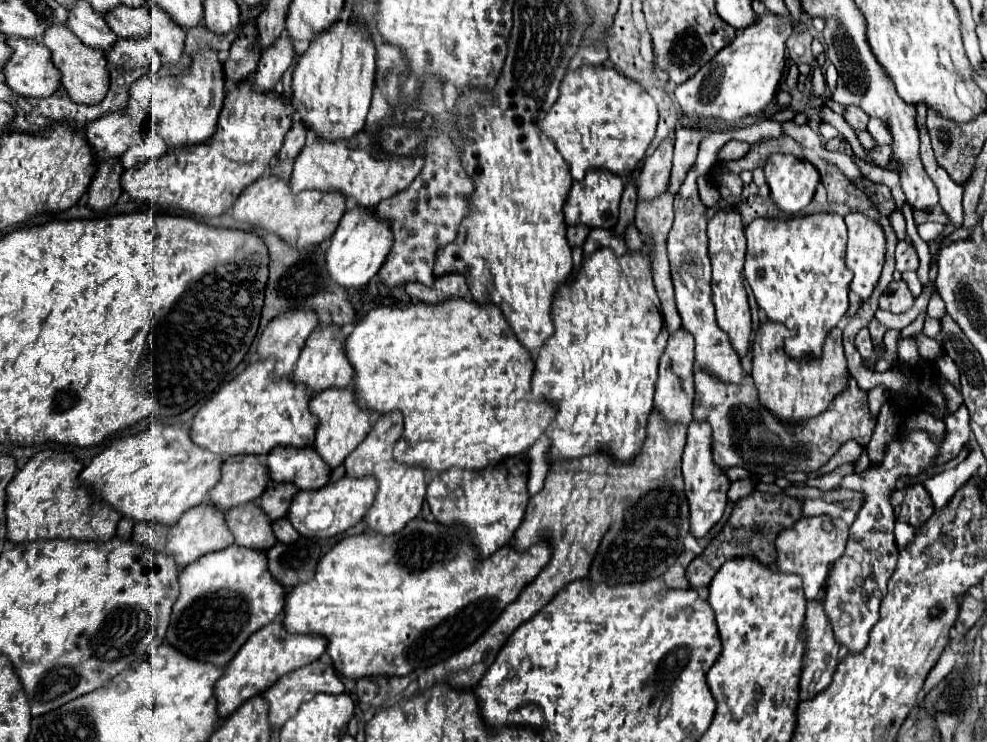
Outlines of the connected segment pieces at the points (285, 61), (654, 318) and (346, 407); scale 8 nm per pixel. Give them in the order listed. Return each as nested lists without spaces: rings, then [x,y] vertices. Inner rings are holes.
[[[282,32],[272,46],[262,52],[258,68],[252,76],[256,90],[274,90],[282,74],[294,60],[294,44],[288,32]]]
[[[600,248],[594,254],[584,256],[580,262],[580,268],[562,284],[562,288],[556,290],[550,316],[554,322],[554,334],[546,340],[546,344],[536,354],[536,370],[534,370],[534,378],[532,378],[532,392],[536,396],[538,394],[546,396],[548,400],[552,400],[558,406],[552,424],[546,428],[546,436],[552,442],[550,460],[580,458],[580,456],[588,456],[588,454],[608,450],[608,448],[612,448],[612,456],[616,460],[622,460],[622,462],[634,460],[634,456],[640,452],[644,438],[646,438],[646,422],[648,422],[648,416],[652,410],[654,386],[656,386],[656,378],[658,378],[658,360],[660,360],[660,352],[666,348],[666,340],[668,340],[668,330],[666,330],[666,324],[664,324],[664,318],[660,312],[660,300],[658,300],[658,294],[654,292],[654,284],[652,284],[648,252],[626,252],[624,256],[616,256],[610,248]]]
[[[348,384],[346,388],[328,388],[326,392],[318,392],[310,402],[310,410],[320,418],[314,446],[318,454],[326,460],[326,464],[330,464],[330,468],[340,466],[344,458],[366,438],[372,428],[372,410],[362,410],[358,406],[354,396],[354,384]]]

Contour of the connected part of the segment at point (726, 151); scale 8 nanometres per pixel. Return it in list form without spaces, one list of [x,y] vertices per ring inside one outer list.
[[[730,140],[726,142],[720,150],[718,150],[718,160],[720,162],[730,162],[730,160],[738,160],[748,152],[748,144],[740,142],[740,140]]]

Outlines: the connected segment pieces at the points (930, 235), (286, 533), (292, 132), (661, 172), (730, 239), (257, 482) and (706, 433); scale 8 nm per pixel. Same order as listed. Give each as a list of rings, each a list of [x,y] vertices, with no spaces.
[[[926,222],[926,224],[922,224],[922,226],[918,226],[918,234],[920,234],[920,238],[922,240],[926,240],[926,242],[930,242],[930,240],[934,240],[936,236],[940,236],[940,226],[936,228],[936,222]]]
[[[288,518],[276,520],[276,522],[272,524],[272,528],[274,528],[274,534],[276,534],[278,542],[284,542],[284,544],[292,544],[294,540],[298,540],[298,538],[300,538],[300,534],[296,532],[296,528],[290,524],[290,520],[288,520]]]
[[[302,120],[294,122],[292,128],[288,130],[288,134],[284,136],[284,146],[282,146],[280,154],[278,154],[280,160],[284,160],[284,158],[296,158],[300,154],[302,146],[306,144],[306,136],[308,136],[306,124]]]
[[[674,134],[666,136],[662,144],[644,160],[640,178],[638,178],[638,194],[640,198],[652,200],[660,192],[668,188],[668,178],[672,170],[672,150],[674,150]]]
[[[736,206],[728,210],[720,210],[708,220],[708,240],[710,240],[710,260],[712,260],[712,302],[716,308],[716,322],[730,336],[738,356],[744,358],[750,346],[752,324],[750,324],[748,298],[742,284],[746,238],[744,238],[744,224]]]
[[[230,456],[222,466],[222,478],[208,492],[206,502],[220,510],[256,500],[270,482],[266,464],[258,456]]]
[[[692,420],[688,424],[686,446],[684,446],[684,456],[682,456],[682,474],[684,474],[684,484],[686,484],[686,498],[690,502],[690,534],[694,538],[702,538],[722,518],[724,508],[726,508],[726,492],[730,486],[726,472],[714,464],[712,430],[708,422]]]

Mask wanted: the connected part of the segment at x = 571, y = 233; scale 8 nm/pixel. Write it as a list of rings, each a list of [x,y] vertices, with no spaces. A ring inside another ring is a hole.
[[[584,224],[568,226],[568,242],[570,242],[570,246],[582,246],[588,232],[590,232],[590,228],[586,228]]]

